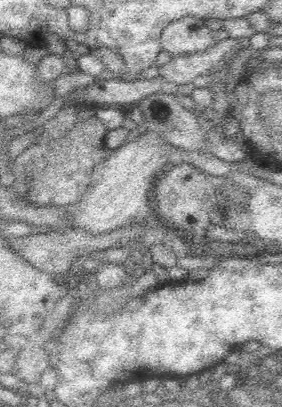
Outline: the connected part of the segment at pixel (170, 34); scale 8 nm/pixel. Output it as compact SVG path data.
M183 17L173 21L162 32L162 51L170 56L184 56L205 51L216 42L215 33L198 17Z

